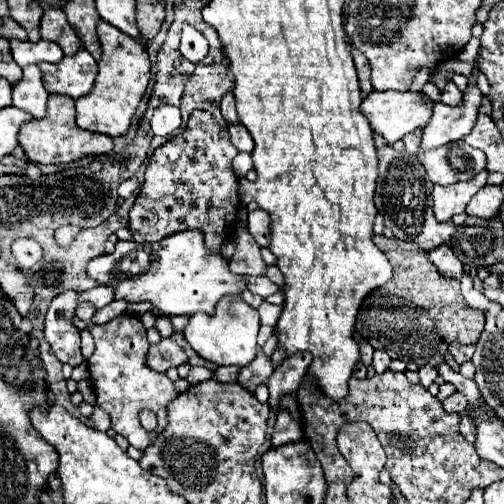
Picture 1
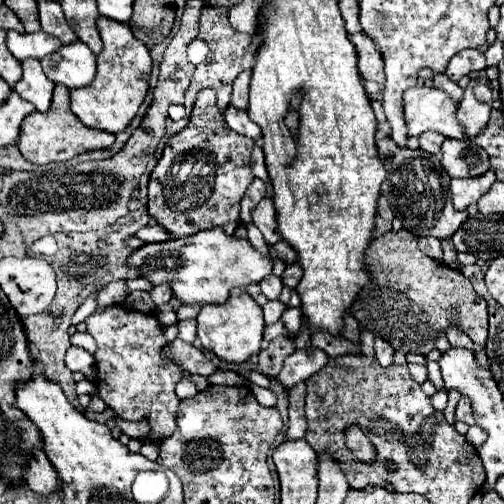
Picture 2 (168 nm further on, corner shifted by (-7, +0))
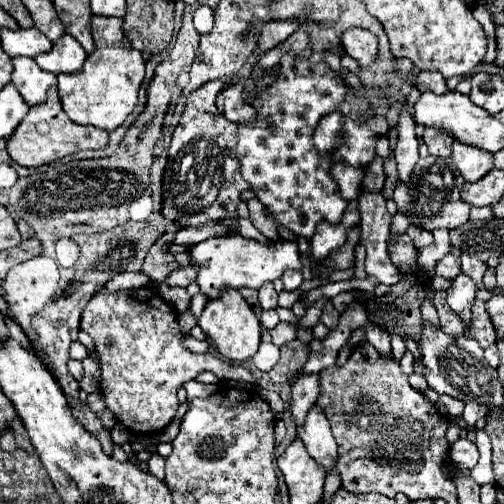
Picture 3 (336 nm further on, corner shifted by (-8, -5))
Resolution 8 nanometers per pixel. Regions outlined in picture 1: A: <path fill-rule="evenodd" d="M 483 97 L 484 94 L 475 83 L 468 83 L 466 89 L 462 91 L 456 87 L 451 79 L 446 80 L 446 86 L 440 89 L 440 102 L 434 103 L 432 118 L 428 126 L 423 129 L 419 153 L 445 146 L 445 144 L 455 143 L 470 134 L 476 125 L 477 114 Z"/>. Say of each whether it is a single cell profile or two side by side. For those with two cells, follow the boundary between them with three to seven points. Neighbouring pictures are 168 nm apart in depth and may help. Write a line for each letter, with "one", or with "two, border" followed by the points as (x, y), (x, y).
A: two, border (463, 91), (458, 104), (452, 106), (439, 102)

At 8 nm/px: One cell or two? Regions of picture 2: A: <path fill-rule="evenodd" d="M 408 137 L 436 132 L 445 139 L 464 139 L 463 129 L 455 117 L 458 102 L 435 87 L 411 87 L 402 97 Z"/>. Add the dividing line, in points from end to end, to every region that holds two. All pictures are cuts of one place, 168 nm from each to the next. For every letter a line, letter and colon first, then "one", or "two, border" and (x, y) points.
A: one

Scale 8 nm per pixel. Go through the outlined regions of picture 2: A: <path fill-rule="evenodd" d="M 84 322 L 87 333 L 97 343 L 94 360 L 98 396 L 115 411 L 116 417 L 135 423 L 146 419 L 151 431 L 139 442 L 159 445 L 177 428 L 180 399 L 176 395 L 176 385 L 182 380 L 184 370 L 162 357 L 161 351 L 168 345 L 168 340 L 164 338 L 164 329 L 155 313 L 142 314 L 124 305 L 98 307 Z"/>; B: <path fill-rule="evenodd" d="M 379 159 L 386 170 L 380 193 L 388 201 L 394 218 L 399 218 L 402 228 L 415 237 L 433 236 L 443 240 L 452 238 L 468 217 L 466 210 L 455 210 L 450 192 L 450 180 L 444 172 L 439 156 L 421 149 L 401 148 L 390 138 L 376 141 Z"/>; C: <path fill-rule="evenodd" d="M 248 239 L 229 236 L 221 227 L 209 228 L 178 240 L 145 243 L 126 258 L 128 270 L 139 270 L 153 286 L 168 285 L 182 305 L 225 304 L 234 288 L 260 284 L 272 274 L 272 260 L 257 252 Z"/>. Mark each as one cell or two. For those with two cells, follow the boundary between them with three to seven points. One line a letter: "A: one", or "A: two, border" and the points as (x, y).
A: one
B: one
C: one

